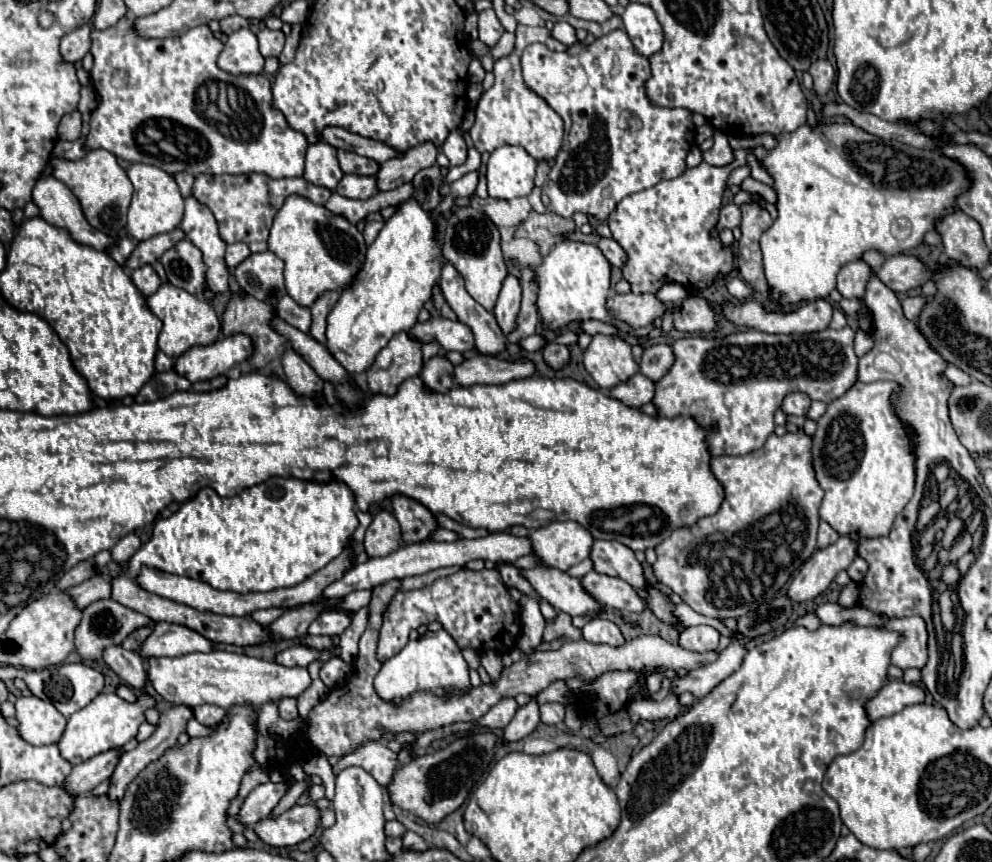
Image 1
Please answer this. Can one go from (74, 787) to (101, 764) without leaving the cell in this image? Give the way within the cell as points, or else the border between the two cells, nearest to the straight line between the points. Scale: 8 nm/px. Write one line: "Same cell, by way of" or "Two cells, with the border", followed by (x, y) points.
Same cell, by way of (85, 771)

